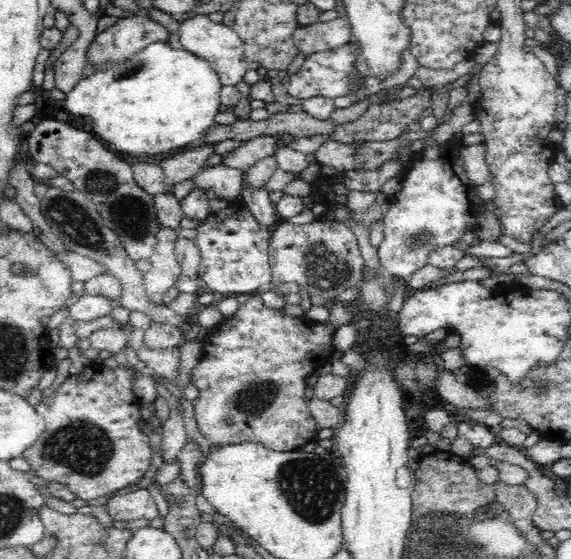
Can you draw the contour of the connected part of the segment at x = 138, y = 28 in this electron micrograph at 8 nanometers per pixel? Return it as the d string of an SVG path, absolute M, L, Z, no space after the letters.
M151 17L119 18L115 24L97 33L86 48L87 63L101 68L109 62L129 58L153 42L168 41L170 32Z

